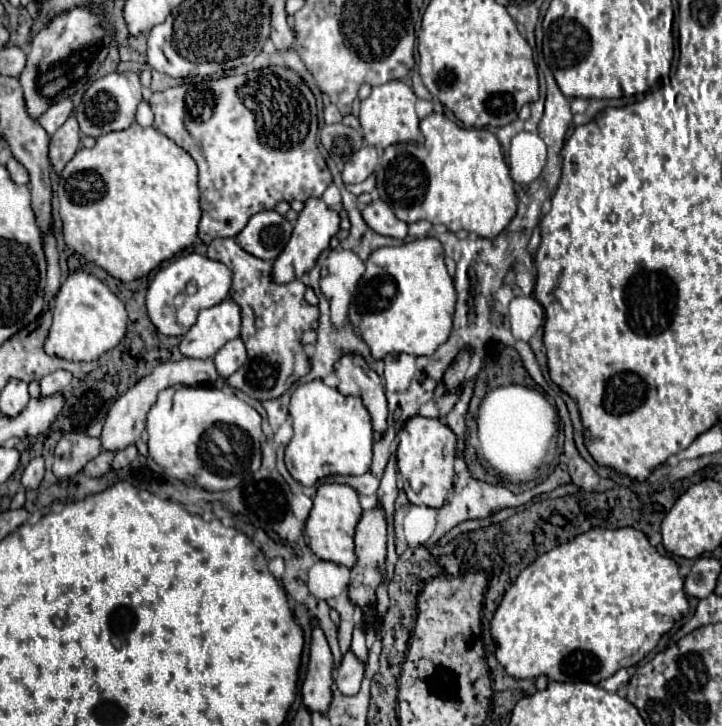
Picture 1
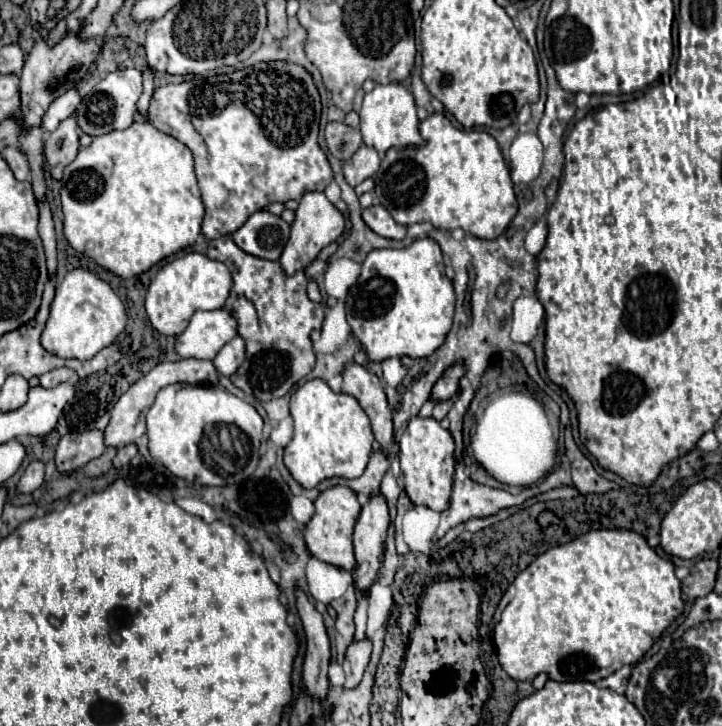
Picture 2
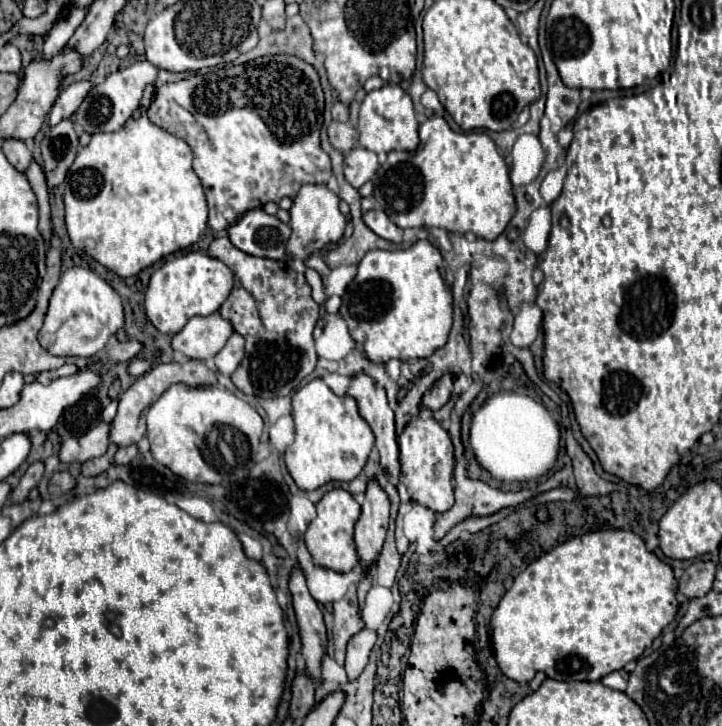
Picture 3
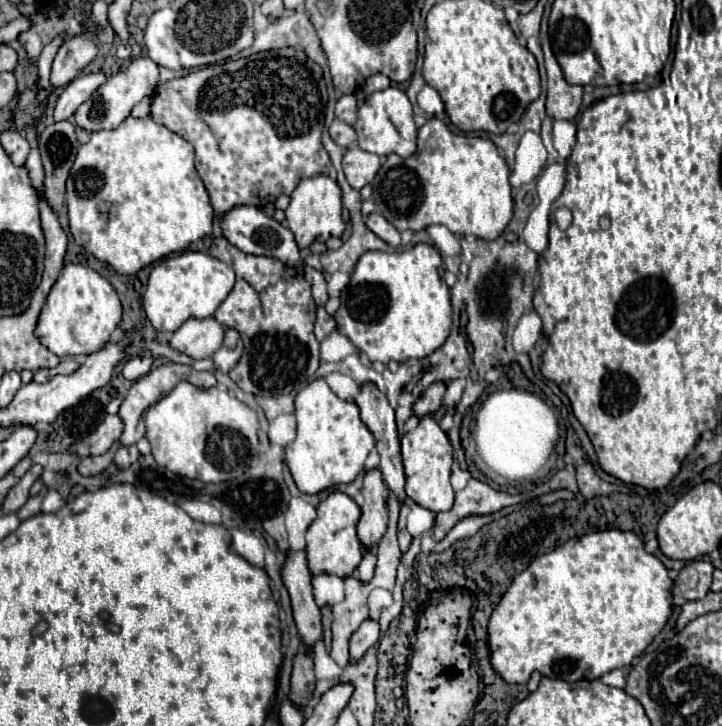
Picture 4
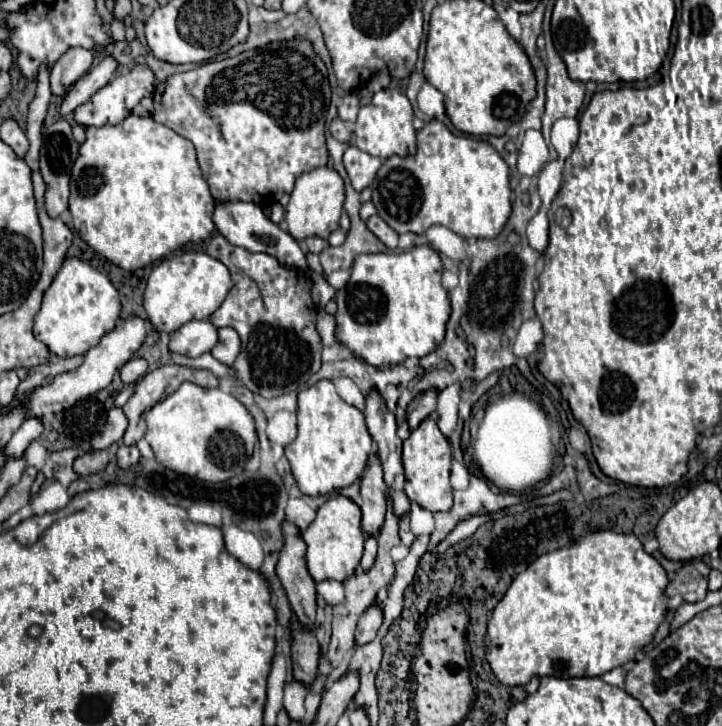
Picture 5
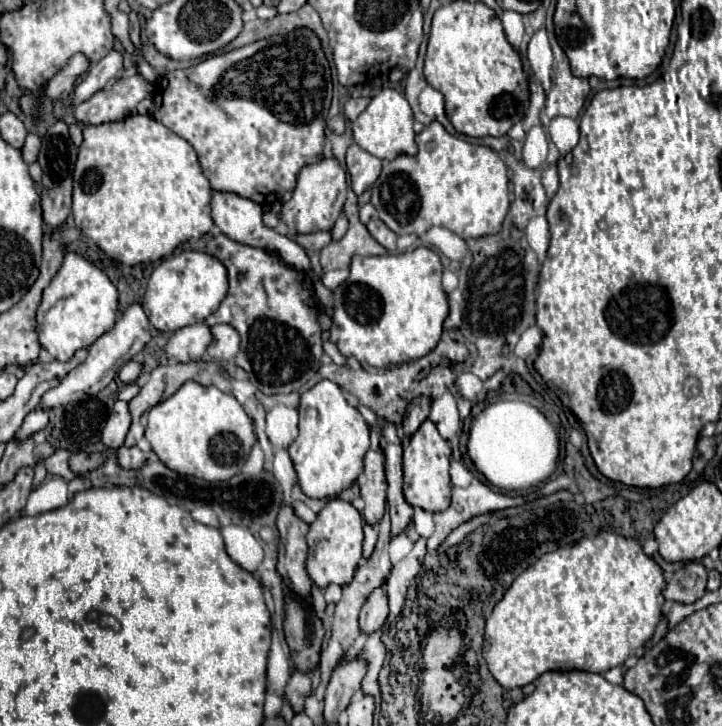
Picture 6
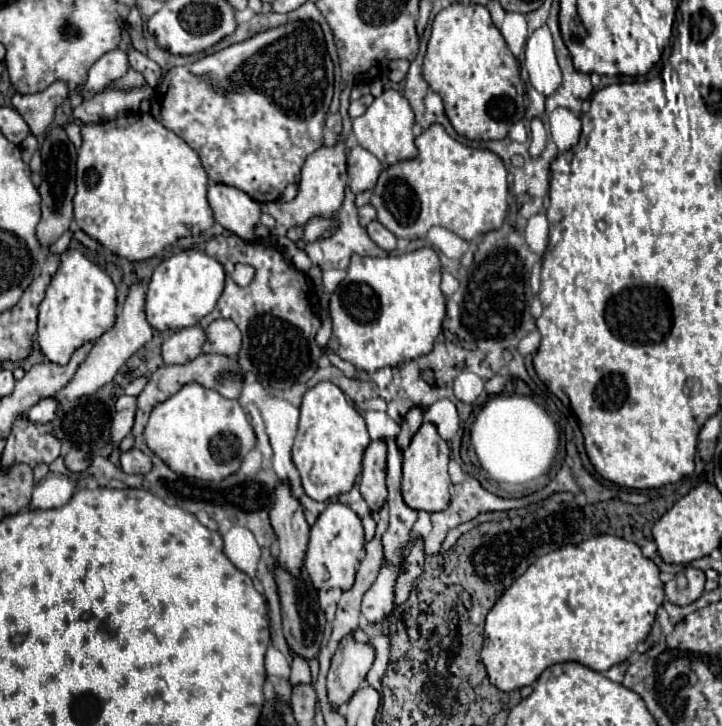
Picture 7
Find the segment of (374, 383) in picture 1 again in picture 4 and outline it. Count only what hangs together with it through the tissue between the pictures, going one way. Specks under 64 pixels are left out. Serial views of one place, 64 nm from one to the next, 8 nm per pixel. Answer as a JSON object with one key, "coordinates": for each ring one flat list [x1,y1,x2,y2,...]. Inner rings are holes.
{"coordinates":[[366,382,360,386,358,394,354,396,354,402,356,406,360,408,360,418,362,422,370,428,370,432,374,434,376,438,376,448,380,452,380,472,388,484,388,488,400,498,400,502,406,498,406,492,404,492,404,468,402,468,402,458,400,458,400,438,398,438,398,432,396,432,396,422,394,422,394,410,390,408,386,396,372,384,372,382]]}

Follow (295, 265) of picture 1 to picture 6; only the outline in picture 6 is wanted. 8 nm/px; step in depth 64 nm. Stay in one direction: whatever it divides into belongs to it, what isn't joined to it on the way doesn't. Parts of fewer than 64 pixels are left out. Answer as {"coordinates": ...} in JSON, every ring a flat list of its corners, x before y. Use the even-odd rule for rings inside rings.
{"coordinates":[[324,158,322,162,304,166,298,184,292,192,292,200,282,204,280,220,288,226,292,234,310,234,320,230,332,230,336,218,342,214,342,206,346,202,346,174,340,168,336,158]]}

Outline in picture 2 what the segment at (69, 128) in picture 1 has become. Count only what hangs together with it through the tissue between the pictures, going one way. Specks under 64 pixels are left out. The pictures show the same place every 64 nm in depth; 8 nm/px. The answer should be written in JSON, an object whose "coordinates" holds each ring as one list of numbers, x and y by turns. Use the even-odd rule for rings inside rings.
{"coordinates":[[74,116,64,120,54,132,46,134,44,154,54,180,62,180,62,170,76,158,78,148,78,122]]}

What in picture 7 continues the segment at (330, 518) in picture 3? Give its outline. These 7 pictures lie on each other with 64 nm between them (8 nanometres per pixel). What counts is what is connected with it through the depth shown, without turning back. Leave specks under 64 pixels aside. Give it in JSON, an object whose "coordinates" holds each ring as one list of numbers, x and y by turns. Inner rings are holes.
{"coordinates":[[330,502,326,510,318,516,316,524,310,528,310,542,304,558,304,568,318,590,328,588,348,590,354,584,354,574,362,550,364,550,364,528,360,516,342,502]]}

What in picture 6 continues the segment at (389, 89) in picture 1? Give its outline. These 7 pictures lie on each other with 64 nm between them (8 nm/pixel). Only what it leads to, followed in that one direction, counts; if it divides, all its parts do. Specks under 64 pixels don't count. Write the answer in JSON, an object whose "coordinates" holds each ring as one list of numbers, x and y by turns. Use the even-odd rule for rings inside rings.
{"coordinates":[[382,88,366,106,366,110,354,120,352,124,352,136,354,142,370,152,372,156,380,158,380,160,394,160,400,154,410,154,414,156,418,152,416,142,414,142,414,116,412,116,412,108,408,104,408,100,404,98,404,94,392,90,392,88]]}

